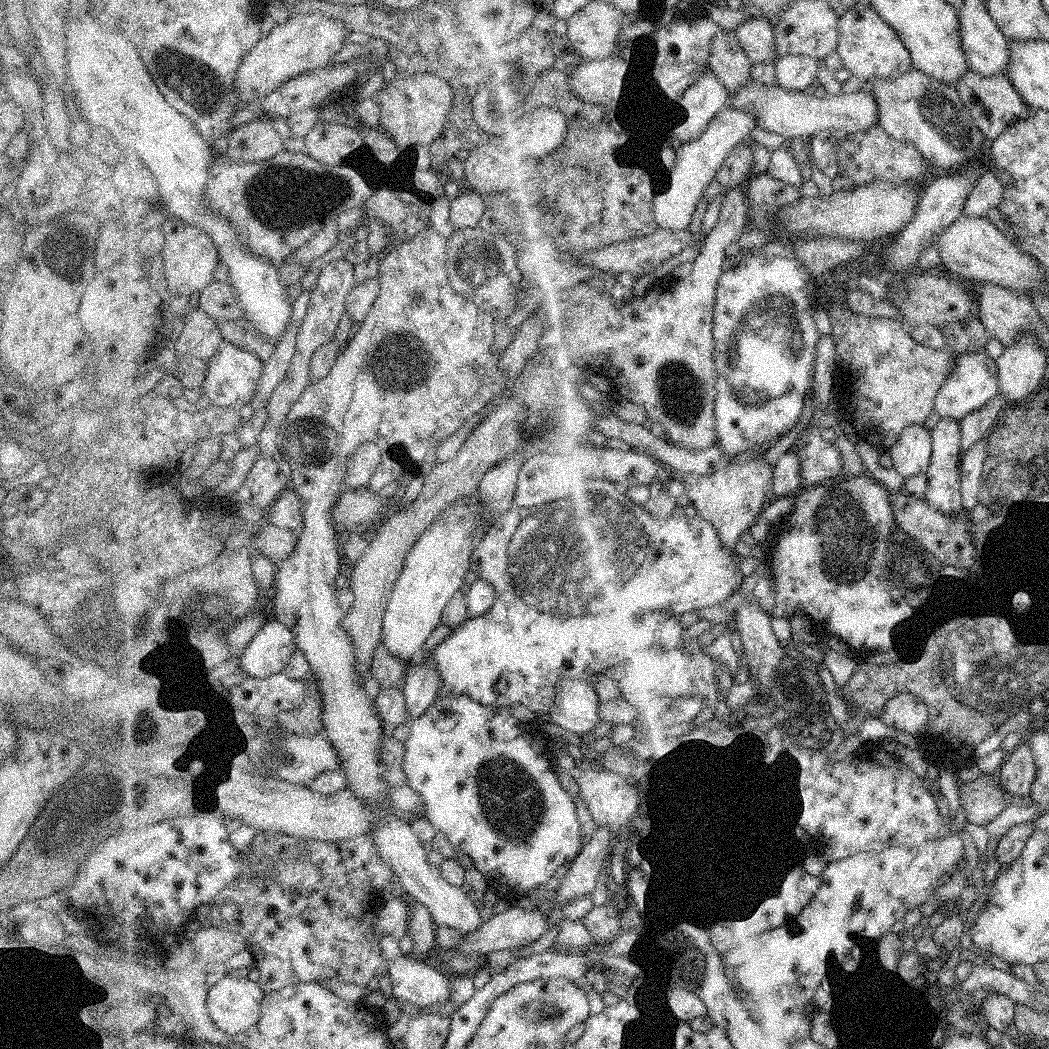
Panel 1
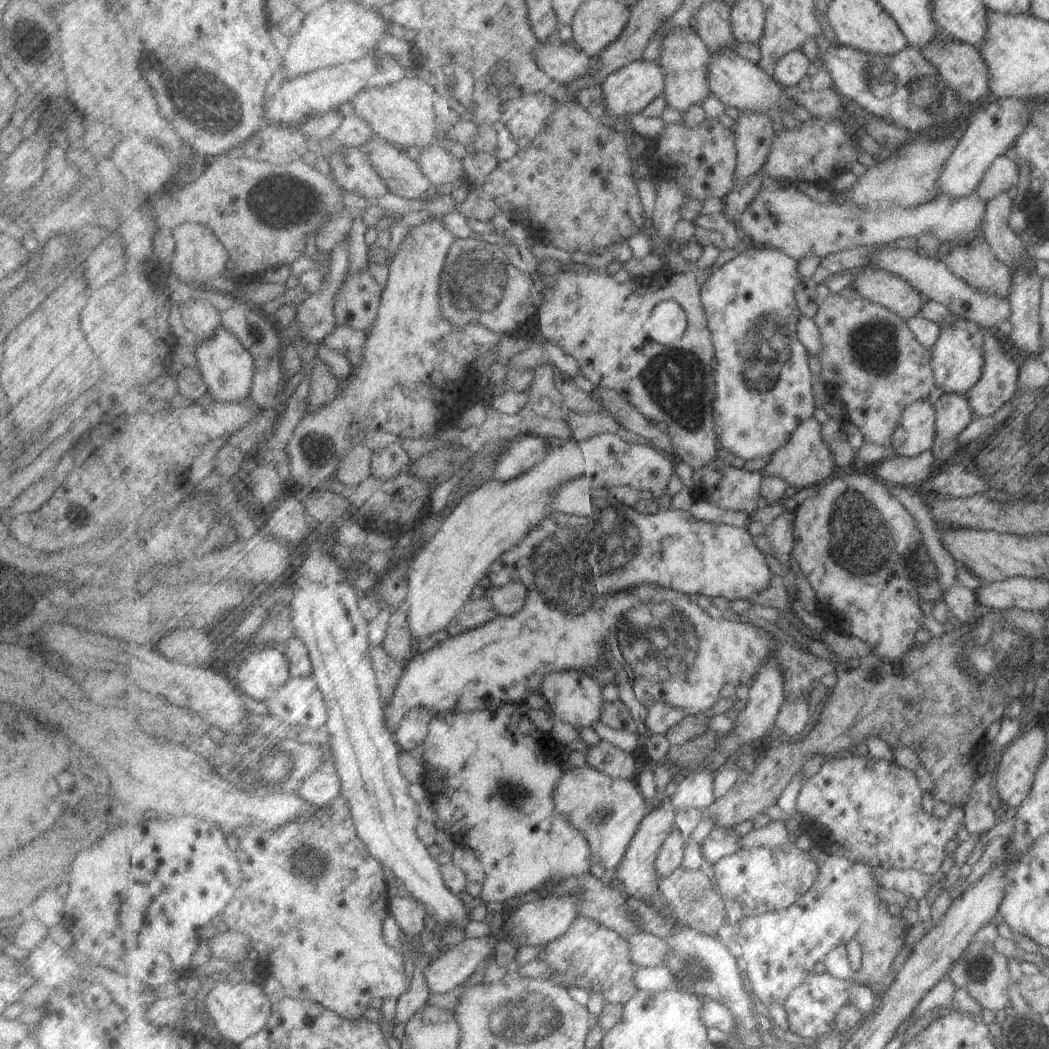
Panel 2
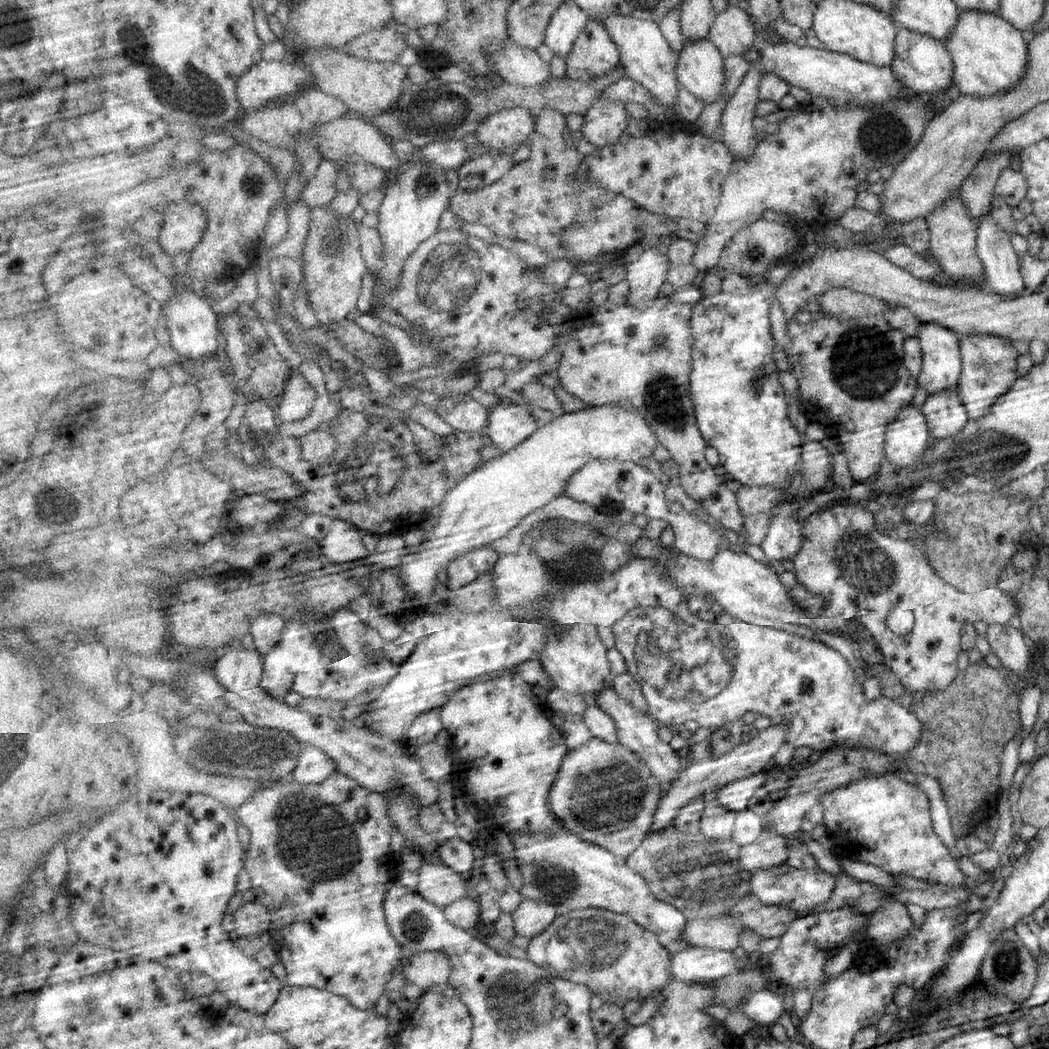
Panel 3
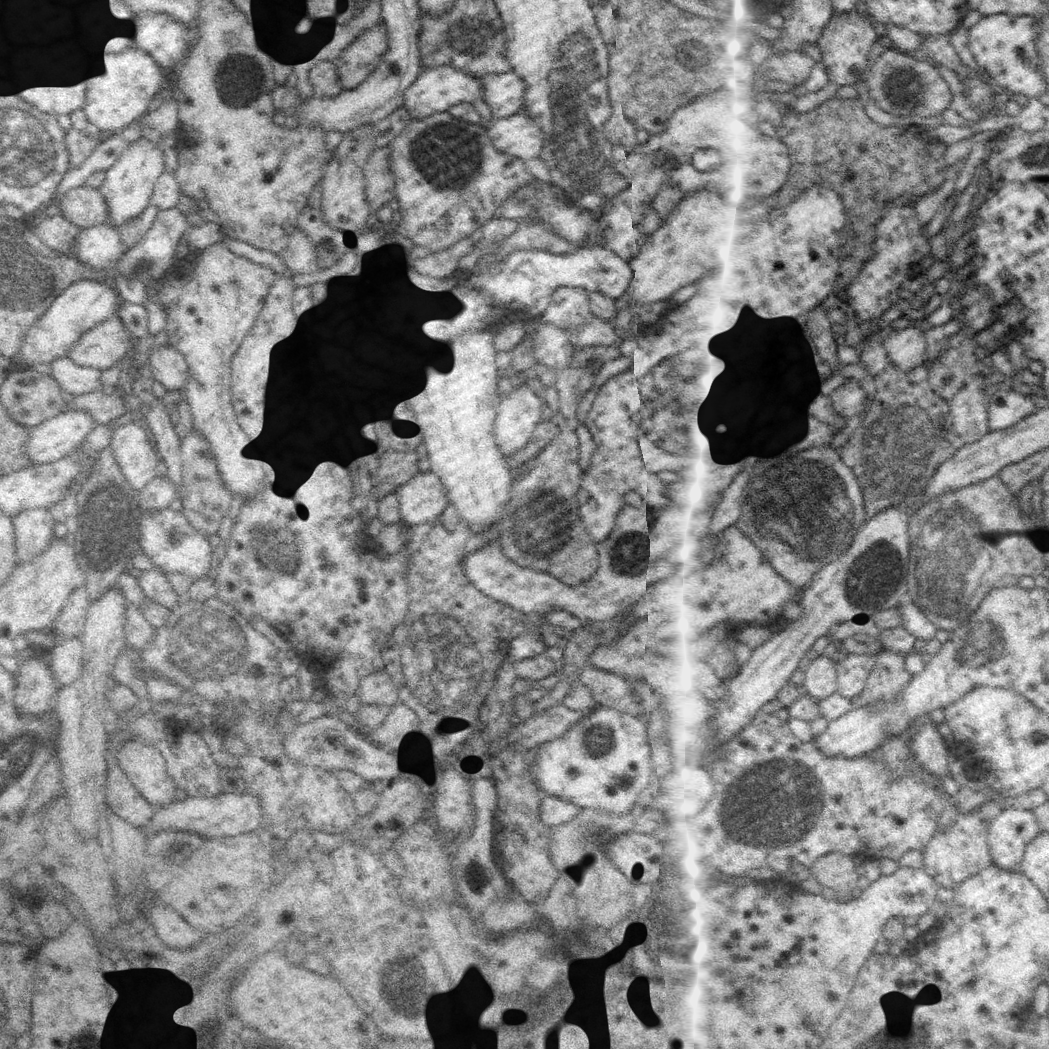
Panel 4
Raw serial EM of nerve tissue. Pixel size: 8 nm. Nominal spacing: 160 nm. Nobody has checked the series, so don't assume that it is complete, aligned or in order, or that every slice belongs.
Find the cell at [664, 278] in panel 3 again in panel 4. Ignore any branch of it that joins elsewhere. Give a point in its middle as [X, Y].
[456, 399]

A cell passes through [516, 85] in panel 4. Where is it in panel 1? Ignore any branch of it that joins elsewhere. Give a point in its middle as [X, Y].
[944, 492]

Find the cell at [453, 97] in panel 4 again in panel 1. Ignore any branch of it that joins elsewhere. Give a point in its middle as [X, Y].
[976, 380]

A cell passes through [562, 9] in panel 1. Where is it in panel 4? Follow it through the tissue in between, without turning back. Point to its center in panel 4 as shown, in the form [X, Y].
[73, 376]

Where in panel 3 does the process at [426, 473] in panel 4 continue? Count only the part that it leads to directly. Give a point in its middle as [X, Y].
[512, 424]

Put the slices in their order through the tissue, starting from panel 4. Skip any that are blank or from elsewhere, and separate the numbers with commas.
4, 3, 2, 1

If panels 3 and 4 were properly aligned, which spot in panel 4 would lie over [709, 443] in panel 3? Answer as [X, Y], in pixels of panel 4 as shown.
[493, 331]

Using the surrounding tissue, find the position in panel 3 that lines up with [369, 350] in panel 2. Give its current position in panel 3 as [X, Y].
[347, 336]

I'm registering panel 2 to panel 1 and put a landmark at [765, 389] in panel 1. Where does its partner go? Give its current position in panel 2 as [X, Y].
[762, 381]

